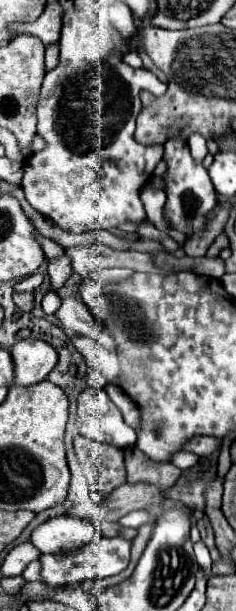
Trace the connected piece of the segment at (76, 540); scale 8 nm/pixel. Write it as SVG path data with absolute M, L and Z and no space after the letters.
M61 515L41 523L31 533L31 543L41 553L69 553L91 543L95 535L95 527L89 521Z

